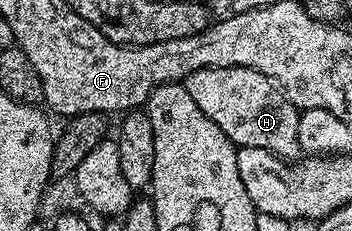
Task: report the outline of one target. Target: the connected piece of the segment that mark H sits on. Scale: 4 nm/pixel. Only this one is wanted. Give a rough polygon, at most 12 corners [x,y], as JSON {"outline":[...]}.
{"outline":[[254,68],[186,76],[242,148],[298,155],[298,109]]}

